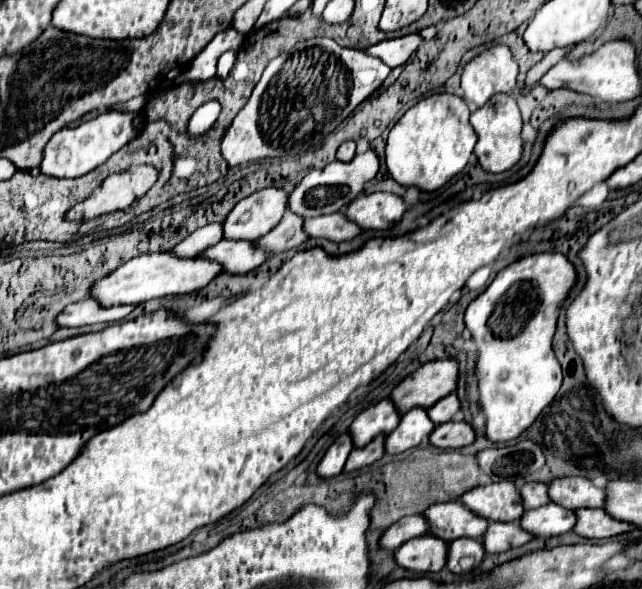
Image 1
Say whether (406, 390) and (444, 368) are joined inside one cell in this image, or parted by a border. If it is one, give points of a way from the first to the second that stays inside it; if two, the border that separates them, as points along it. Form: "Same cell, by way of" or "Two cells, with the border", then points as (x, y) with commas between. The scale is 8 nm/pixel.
Same cell, by way of (436, 381)

